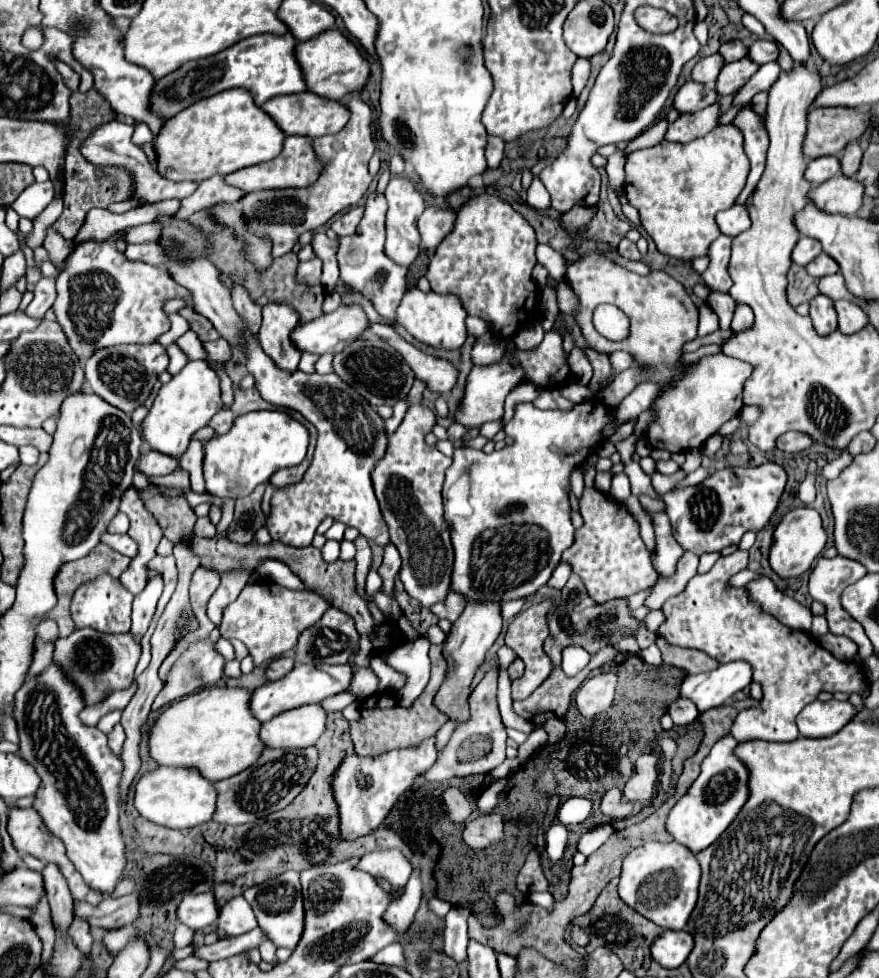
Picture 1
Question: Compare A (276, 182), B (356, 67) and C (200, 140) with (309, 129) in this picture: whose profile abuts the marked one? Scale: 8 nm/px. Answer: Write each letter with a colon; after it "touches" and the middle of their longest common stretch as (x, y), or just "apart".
A: touches (301, 135)
B: touches (325, 96)
C: touches (274, 120)

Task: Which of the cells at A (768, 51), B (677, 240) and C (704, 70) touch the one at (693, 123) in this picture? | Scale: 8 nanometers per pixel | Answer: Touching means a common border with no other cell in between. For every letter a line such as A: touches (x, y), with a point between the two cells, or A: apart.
A: apart
B: touches (691, 140)
C: apart

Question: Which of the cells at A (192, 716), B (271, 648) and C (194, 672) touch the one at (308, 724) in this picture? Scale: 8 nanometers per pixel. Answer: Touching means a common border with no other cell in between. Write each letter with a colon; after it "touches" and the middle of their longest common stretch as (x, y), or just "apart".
A: touches (260, 736)
B: apart
C: apart

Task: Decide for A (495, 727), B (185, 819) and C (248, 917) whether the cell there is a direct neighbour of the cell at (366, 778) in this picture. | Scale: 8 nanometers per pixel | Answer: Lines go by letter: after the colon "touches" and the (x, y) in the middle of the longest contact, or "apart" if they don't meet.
A: touches (431, 766)
B: apart
C: apart

